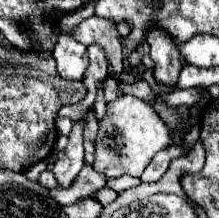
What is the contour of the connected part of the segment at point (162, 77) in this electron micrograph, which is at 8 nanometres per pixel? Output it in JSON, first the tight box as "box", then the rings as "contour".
{"box":[147,28,181,88],"contour":[[[153,28],[147,34],[147,42],[151,46],[151,60],[155,62],[153,68],[153,78],[157,84],[167,86],[167,88],[177,88],[177,76],[181,72],[181,60],[175,42],[161,30]]]}

